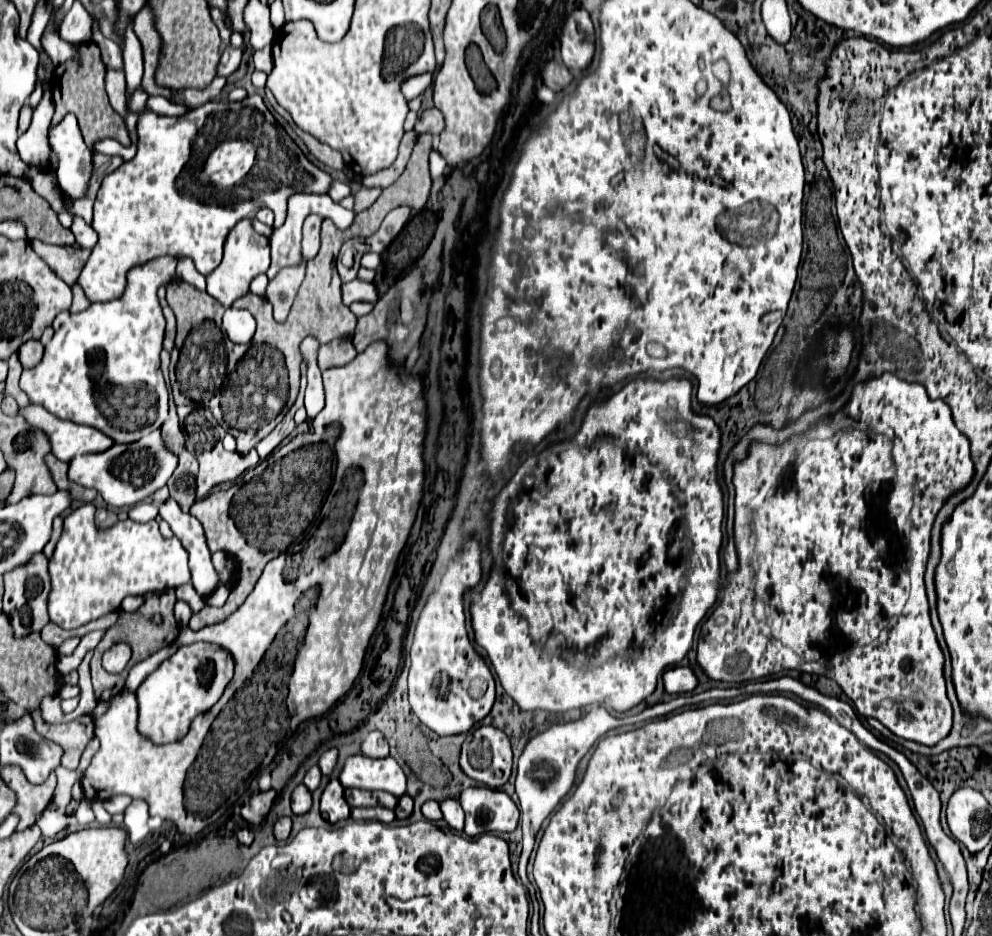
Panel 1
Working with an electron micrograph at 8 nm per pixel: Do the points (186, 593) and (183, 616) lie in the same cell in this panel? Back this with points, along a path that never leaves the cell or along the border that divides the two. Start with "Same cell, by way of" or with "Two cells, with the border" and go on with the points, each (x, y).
Two cells, with the border (177, 600), (184, 600), (184, 602), (188, 602), (188, 604), (190, 604), (190, 608), (192, 608), (193, 610), (193, 613)

